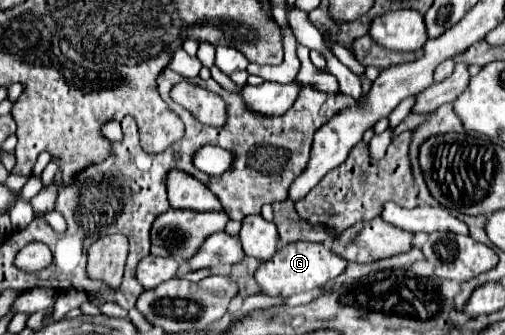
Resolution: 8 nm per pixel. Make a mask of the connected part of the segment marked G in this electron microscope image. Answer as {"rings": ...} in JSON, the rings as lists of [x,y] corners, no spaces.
{"rings":[[[296,241],[296,243],[288,243],[282,249],[276,251],[274,259],[264,261],[256,273],[254,279],[260,285],[260,289],[266,295],[272,297],[292,297],[296,293],[302,291],[312,291],[314,287],[322,287],[326,285],[330,279],[338,277],[344,269],[346,269],[346,261],[338,255],[334,255],[326,245],[322,243],[308,243],[308,241]]]}

